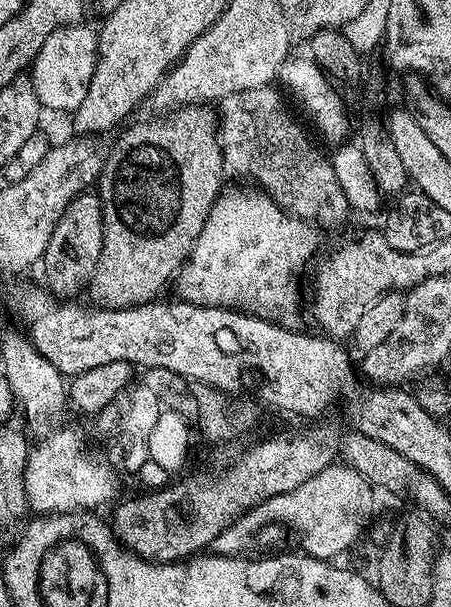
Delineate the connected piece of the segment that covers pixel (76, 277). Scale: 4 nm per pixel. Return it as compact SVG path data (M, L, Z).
M84 192L79 194L72 200L69 205L65 208L65 212L60 214L57 224L53 228L53 236L49 236L49 244L45 248L43 257L41 259L41 267L43 266L43 274L47 277L47 283L45 283L46 289L50 293L54 294L56 298L60 300L75 300L79 293L86 291L91 285L91 277L93 272L97 272L97 260L101 260L101 248L103 247L103 205L99 203L99 195L95 192Z

